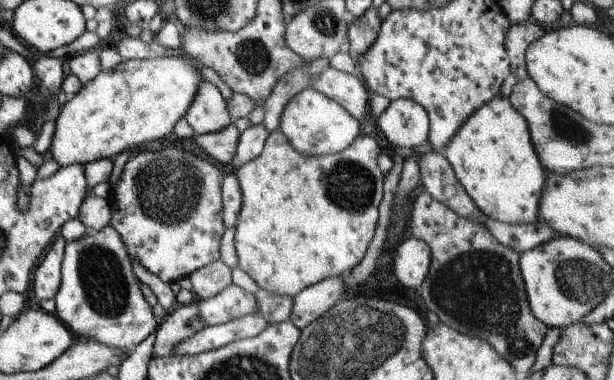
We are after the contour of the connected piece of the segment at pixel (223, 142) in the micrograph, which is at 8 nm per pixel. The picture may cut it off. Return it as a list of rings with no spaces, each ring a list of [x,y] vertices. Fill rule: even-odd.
[[[231,122],[229,126],[225,126],[219,132],[194,135],[188,144],[201,156],[213,158],[217,163],[228,164],[235,154],[238,137],[239,132]]]

